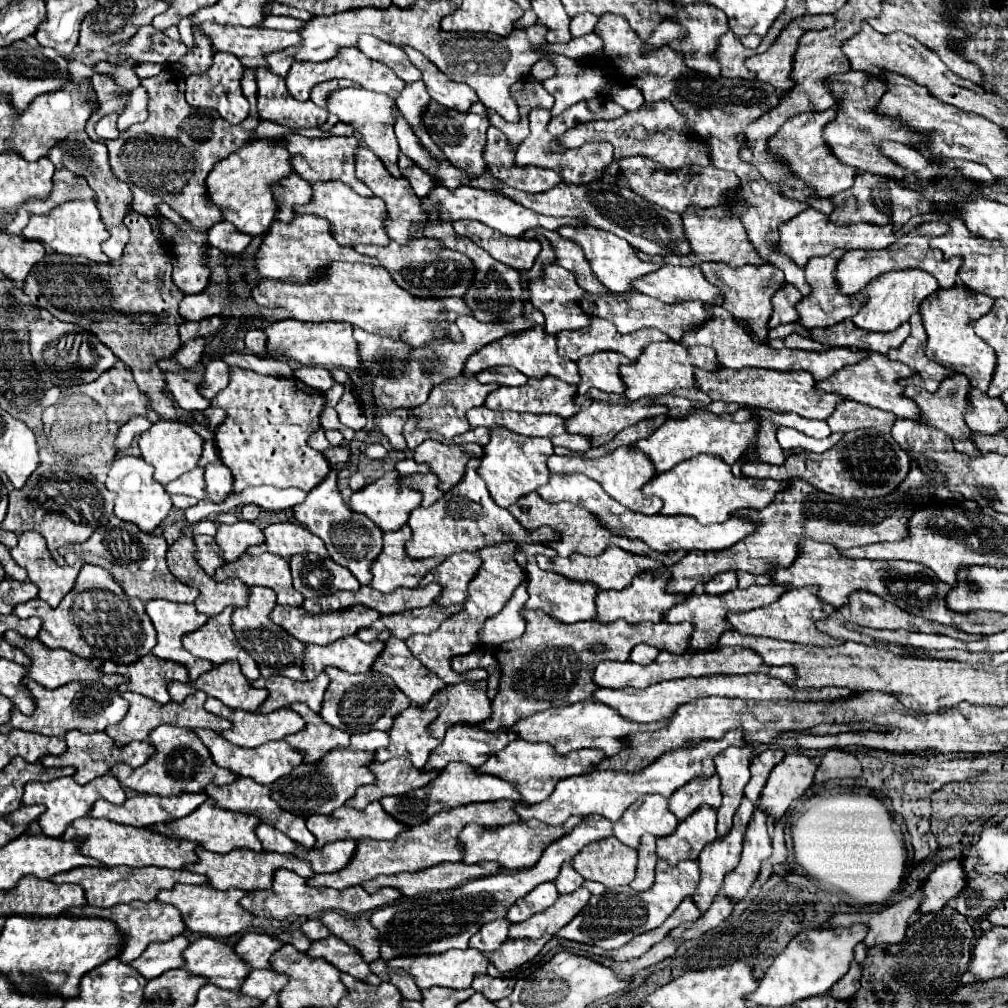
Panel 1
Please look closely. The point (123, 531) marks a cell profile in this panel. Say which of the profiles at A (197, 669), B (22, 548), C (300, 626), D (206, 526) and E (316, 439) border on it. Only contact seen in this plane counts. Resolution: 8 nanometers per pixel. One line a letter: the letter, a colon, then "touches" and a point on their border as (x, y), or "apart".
A: touches (170, 601)
B: touches (76, 562)
C: apart
D: apart
E: apart

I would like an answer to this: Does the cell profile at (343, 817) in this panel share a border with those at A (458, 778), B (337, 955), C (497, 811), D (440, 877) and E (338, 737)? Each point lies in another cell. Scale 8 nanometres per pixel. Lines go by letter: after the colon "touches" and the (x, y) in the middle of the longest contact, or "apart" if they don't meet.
A: touches (392, 815)
B: apart
C: touches (385, 839)
D: apart
E: apart

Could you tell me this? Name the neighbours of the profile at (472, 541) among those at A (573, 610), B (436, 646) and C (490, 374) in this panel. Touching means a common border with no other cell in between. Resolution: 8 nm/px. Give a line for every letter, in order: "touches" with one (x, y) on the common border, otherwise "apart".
A: touches (526, 559)
B: touches (504, 542)
C: apart

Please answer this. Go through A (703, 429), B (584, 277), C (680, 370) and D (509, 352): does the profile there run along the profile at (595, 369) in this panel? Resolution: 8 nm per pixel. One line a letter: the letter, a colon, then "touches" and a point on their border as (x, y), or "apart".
A: apart
B: apart
C: touches (621, 377)
D: touches (578, 373)

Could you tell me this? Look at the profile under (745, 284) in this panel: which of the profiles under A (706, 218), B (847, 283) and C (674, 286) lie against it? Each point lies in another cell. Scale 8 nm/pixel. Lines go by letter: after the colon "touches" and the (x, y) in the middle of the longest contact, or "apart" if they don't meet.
A: touches (732, 266)
B: apart
C: touches (706, 278)

